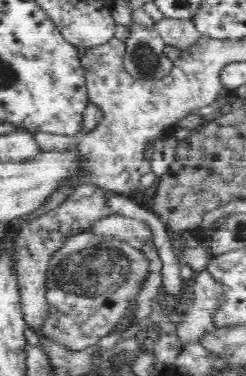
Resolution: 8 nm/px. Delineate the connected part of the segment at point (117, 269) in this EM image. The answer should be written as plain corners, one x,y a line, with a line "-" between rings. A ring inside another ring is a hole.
83,232
69,238
53,254
47,270
47,308
43,322
36,334
44,342
64,348
66,352
83,352
98,345
111,334
132,334
142,321
137,320
137,302
151,278
151,262
134,242
125,241
117,236

